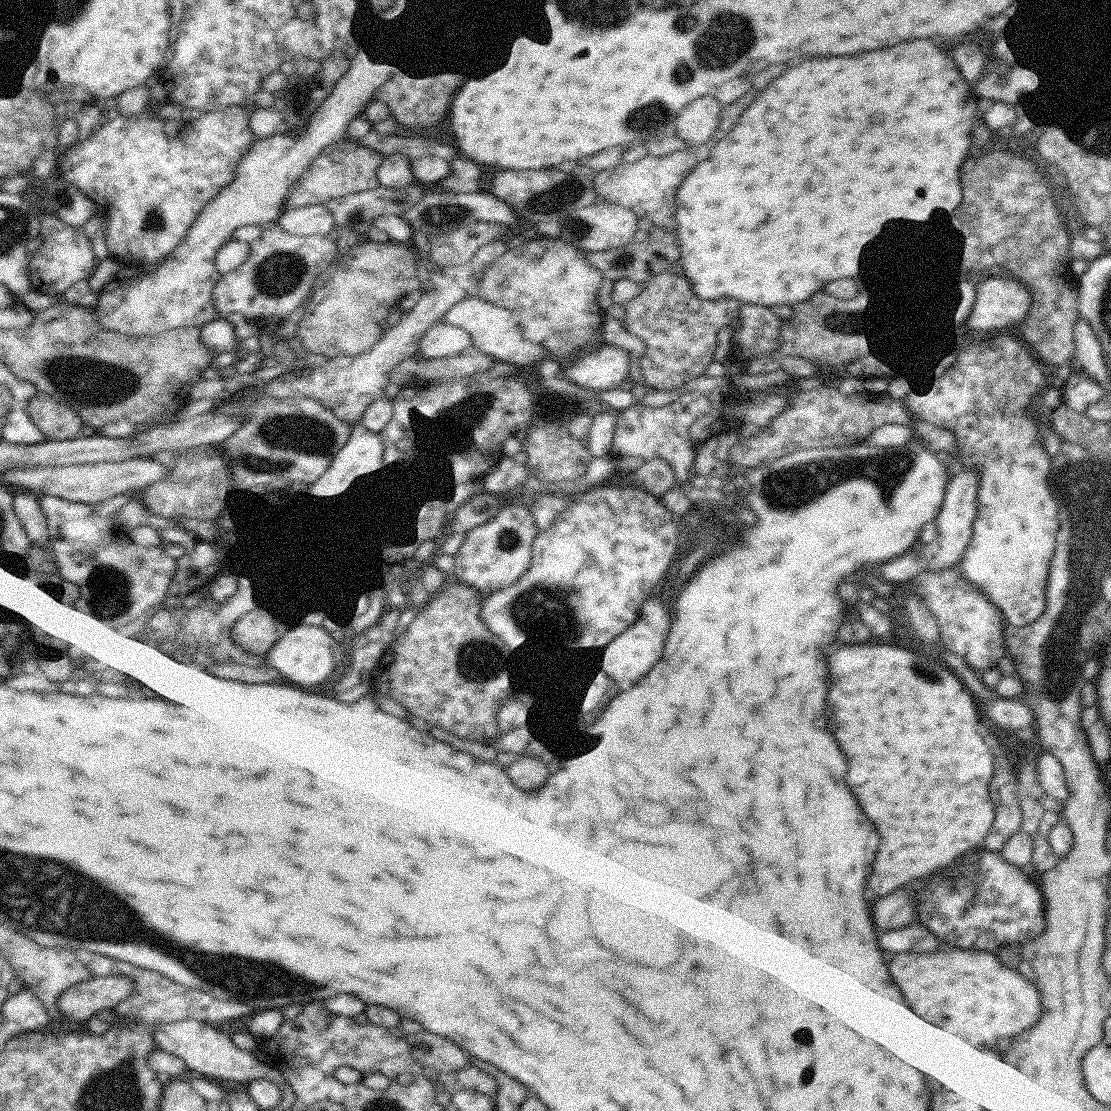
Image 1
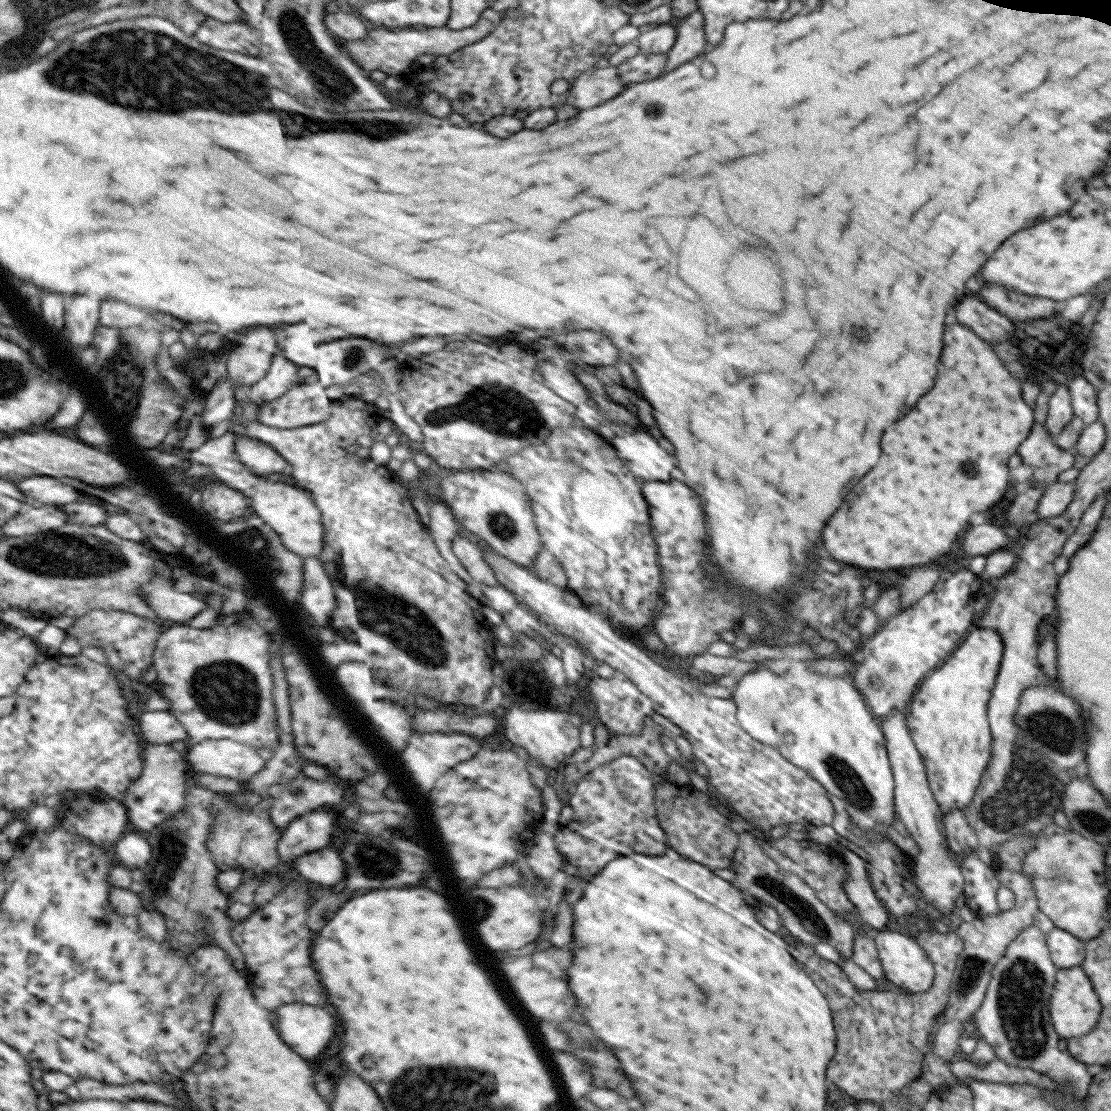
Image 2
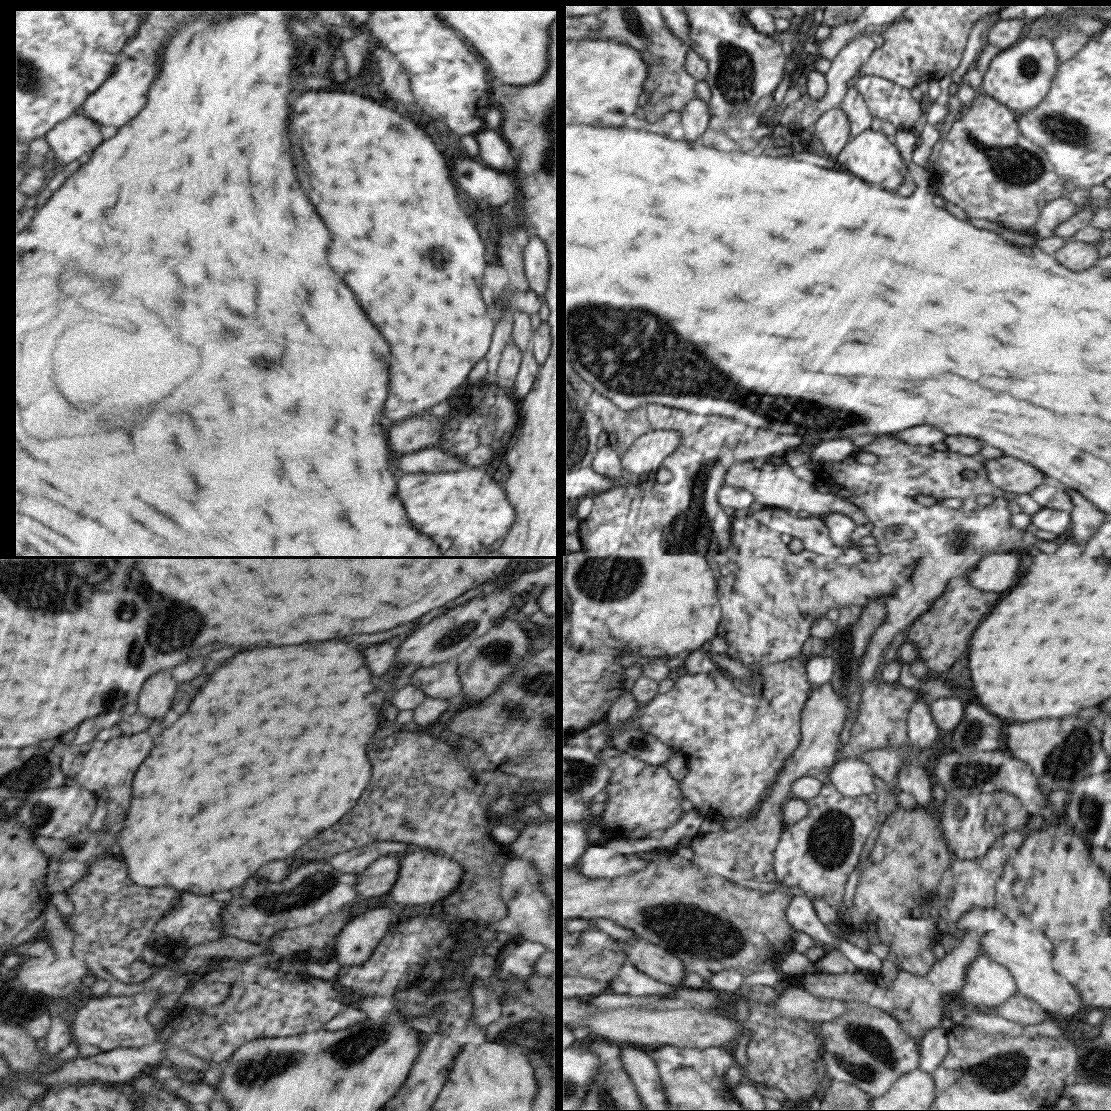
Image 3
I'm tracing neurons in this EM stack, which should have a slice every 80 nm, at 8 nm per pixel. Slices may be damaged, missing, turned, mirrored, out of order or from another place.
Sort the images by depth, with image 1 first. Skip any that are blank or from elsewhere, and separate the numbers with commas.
1, 3, 2

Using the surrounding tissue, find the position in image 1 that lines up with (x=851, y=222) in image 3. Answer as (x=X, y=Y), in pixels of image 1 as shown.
(x=268, y=766)

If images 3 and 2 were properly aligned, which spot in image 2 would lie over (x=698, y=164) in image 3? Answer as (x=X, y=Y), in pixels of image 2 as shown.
(x=104, y=278)

